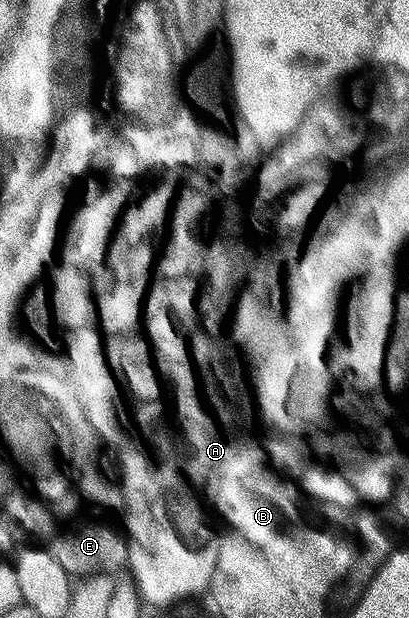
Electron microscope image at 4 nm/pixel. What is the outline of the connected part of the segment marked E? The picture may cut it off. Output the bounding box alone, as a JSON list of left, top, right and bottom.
[46,499,130,577]

